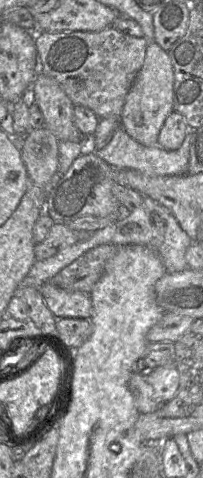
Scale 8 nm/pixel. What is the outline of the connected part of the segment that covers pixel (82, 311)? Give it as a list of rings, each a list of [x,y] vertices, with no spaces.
[[[46,282],[39,289],[48,308],[57,319],[91,319],[93,306],[88,293],[64,290],[51,282]]]

